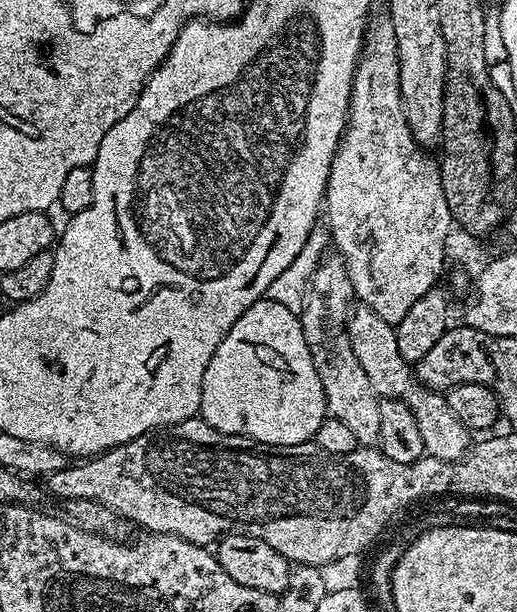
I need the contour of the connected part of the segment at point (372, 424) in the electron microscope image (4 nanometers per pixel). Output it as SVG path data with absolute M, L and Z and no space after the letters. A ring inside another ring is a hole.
M339 254L325 255L308 288L304 308L298 313L302 334L306 338L306 346L310 346L310 358L314 358L314 370L318 370L322 390L326 394L328 416L338 418L338 422L354 430L357 445L372 446L380 438L378 425L382 397L374 390L374 386L370 386L366 370L362 370L362 365L354 355L349 324L353 308L354 295L343 258Z

